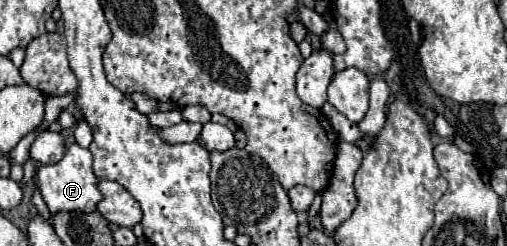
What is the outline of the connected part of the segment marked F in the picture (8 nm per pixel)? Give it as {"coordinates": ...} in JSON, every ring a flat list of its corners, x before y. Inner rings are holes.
{"coordinates":[[71,144,57,164,47,164,37,168,37,188,49,206,49,212,93,212,101,202,101,192,97,190,97,178,93,174,93,156,87,148]]}

